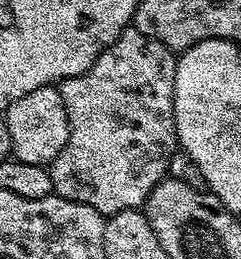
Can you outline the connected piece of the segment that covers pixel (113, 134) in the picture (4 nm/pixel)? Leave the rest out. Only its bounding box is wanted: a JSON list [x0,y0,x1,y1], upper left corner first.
[49,29,178,217]

